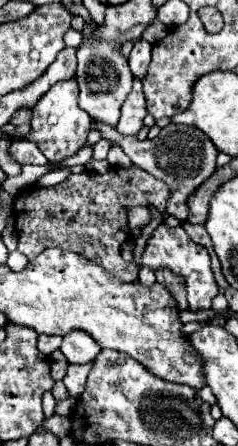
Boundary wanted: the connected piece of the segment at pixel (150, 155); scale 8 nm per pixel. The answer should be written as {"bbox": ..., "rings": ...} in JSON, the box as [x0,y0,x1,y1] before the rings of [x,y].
{"bbox":[93,120,217,222],"rings":[[[93,120],[95,128],[99,130],[101,138],[105,138],[111,146],[121,146],[121,150],[131,158],[131,162],[139,168],[143,168],[145,172],[149,172],[151,176],[163,180],[165,184],[169,184],[171,190],[171,198],[167,204],[167,214],[179,218],[179,222],[185,220],[187,216],[187,208],[185,208],[185,200],[187,196],[193,192],[193,186],[203,184],[203,180],[207,180],[213,172],[215,172],[215,160],[217,160],[217,148],[211,144],[211,140],[197,130],[195,126],[185,126],[185,124],[169,124],[161,130],[161,134],[155,140],[137,140],[135,136],[123,136],[117,132],[117,128],[103,124],[99,120]]]}

